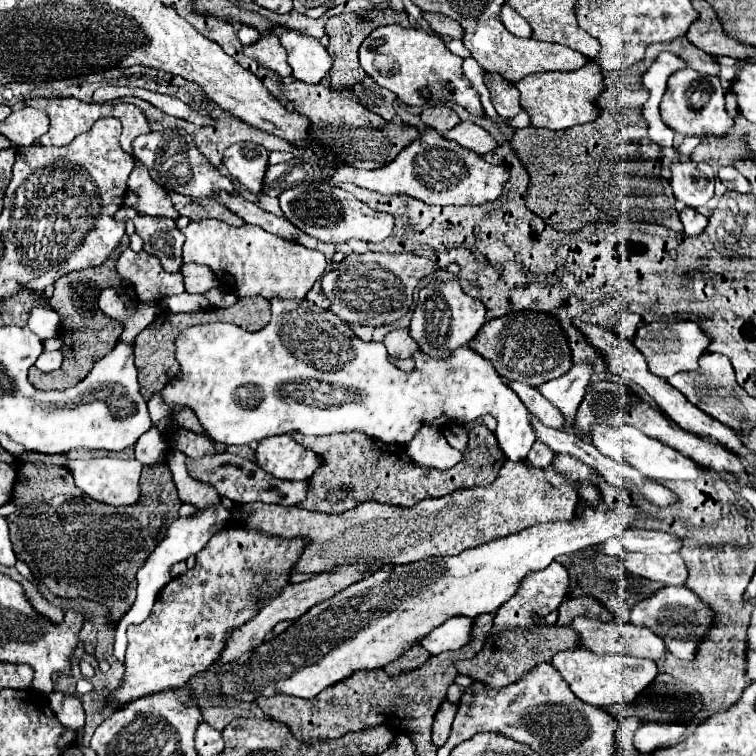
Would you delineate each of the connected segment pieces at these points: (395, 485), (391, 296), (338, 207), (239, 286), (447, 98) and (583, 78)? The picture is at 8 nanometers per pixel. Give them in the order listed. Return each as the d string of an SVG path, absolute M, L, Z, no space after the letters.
M484 424L470 426L468 444L462 452L462 460L448 470L420 466L410 460L404 446L384 444L356 430L318 438L296 432L292 434L292 438L322 458L320 468L308 478L306 498L298 506L324 514L342 514L368 500L378 500L396 506L414 506L420 500L440 498L460 488L488 486L492 480L496 480L498 470L506 462L506 456L498 448L496 436Z
M350 254L336 270L322 278L324 296L332 302L330 310L344 322L360 322L364 326L382 326L400 320L412 304L418 282L438 270L436 262L416 254Z
M322 184L318 188L296 186L296 188L282 192L278 196L278 200L280 200L280 208L284 212L284 218L320 242L340 244L340 242L346 242L352 238L364 240L364 242L382 242L394 230L394 218L390 214L368 208L350 192L346 192L338 186L332 186L332 184Z
M202 220L190 222L182 234L186 236L184 262L208 266L216 278L240 298L262 296L266 300L302 300L328 266L322 252L308 250L302 244L288 244L286 240L250 224L234 228L220 220Z
M382 26L376 28L360 46L360 64L382 88L394 92L408 106L432 106L452 102L474 116L484 116L480 94L462 72L462 58L454 56L440 36L422 28Z
M588 60L586 66L574 72L540 72L530 74L516 84L520 90L520 106L530 116L530 124L548 130L568 130L578 124L592 122L600 116L596 98L604 92L602 70L596 62Z

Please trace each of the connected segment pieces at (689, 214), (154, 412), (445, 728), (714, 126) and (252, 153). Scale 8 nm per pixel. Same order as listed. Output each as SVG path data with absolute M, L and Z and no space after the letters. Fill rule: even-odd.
M684 208L684 210L680 212L680 220L682 220L682 224L684 224L684 234L686 234L686 236L702 234L704 228L706 228L706 224L708 224L708 220L706 220L702 214L698 214L694 208Z
M160 393L154 394L148 402L148 411L152 423L157 423L166 416L171 416L173 410L164 402Z
M444 700L440 710L436 712L434 724L432 724L432 744L434 746L442 746L448 740L454 716L456 716L456 704L450 700Z
M690 68L674 72L668 80L662 104L660 104L662 122L682 136L702 136L706 138L724 138L734 126L734 118L726 112L724 88L716 76L706 76Z
M238 142L224 152L222 166L240 184L250 188L250 192L258 194L268 168L268 150L264 146L254 146L252 142Z

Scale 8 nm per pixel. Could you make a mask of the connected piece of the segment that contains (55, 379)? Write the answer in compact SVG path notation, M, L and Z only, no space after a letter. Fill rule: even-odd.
M114 252L114 256L110 260L106 260L106 264L94 266L94 268L86 268L86 270L78 270L78 272L70 272L70 274L66 274L66 276L62 276L62 278L58 278L54 282L54 294L50 298L50 304L60 314L62 332L66 332L68 328L76 328L76 332L66 336L66 344L60 350L64 354L64 364L62 364L60 370L44 374L38 368L30 368L28 380L34 384L34 388L38 388L38 390L66 390L66 388L76 386L80 380L84 380L88 376L88 372L92 370L94 362L104 358L108 354L108 350L114 348L114 344L118 342L118 338L122 334L122 324L112 320L112 318L108 318L108 316L104 316L100 312L100 308L96 308L96 298L100 296L100 292L104 288L114 288L128 306L138 302L134 286L128 280L120 278L118 272L116 272L118 258L120 258L120 254ZM64 290L70 290L70 300L68 300L68 292L64 294Z

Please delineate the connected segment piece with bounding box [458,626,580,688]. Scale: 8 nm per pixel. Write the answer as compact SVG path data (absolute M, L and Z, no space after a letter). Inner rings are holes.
M540 626L540 630L534 632L502 632L502 636L486 640L486 648L482 648L474 660L462 660L462 664L458 664L458 672L470 676L474 682L482 682L488 688L504 688L522 680L522 676L538 664L552 662L554 654L576 648L580 648L580 636L572 628L550 626L546 630Z

